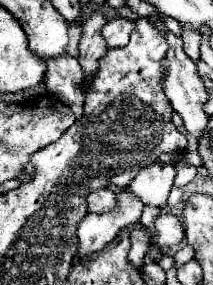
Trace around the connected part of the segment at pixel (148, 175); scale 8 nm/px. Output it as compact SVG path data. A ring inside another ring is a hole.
M152 163L144 167L136 179L130 183L130 189L142 199L142 203L162 207L174 185L176 169L168 163Z

